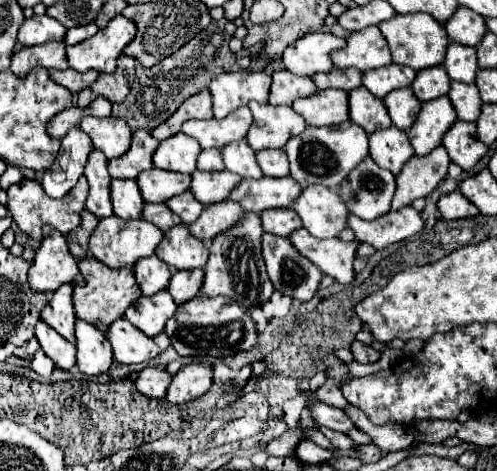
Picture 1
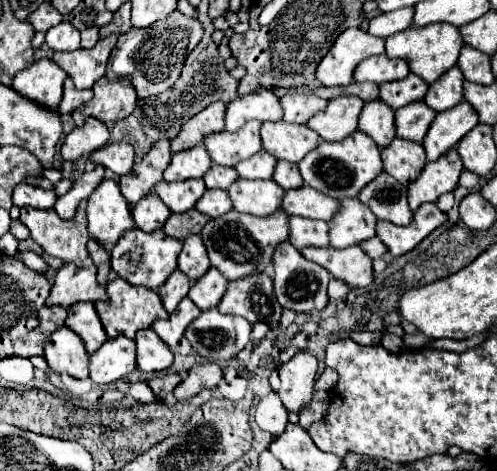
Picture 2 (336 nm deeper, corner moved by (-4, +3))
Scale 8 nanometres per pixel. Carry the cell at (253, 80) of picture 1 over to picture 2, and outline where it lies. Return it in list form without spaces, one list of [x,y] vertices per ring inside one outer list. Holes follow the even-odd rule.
[[[262,88],[256,92],[250,92],[242,98],[236,98],[226,108],[226,130],[236,132],[242,128],[248,120],[280,120],[282,118],[282,106],[274,90]]]

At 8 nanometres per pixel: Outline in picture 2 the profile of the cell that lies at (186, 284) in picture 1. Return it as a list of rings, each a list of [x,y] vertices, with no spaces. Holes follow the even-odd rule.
[[[212,266],[200,280],[196,280],[192,284],[192,290],[188,292],[188,298],[200,308],[200,310],[208,310],[218,306],[220,298],[224,296],[228,286],[228,280]]]

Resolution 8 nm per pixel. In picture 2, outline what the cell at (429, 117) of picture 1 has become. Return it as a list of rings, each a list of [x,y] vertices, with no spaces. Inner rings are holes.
[[[460,102],[452,110],[444,110],[444,114],[436,114],[428,134],[424,136],[424,148],[428,162],[438,160],[450,148],[454,148],[462,136],[466,136],[478,124],[478,114],[470,106],[470,102]]]

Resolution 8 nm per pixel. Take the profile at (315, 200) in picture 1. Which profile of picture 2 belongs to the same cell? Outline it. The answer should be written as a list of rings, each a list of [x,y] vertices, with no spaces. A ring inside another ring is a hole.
[[[342,198],[340,210],[334,214],[330,226],[330,246],[348,248],[360,244],[376,234],[376,216],[358,198]]]

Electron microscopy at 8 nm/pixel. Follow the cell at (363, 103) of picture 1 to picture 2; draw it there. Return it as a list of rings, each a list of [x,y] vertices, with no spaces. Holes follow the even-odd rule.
[[[382,100],[364,104],[358,124],[358,130],[366,132],[378,146],[388,146],[396,138],[394,110]]]

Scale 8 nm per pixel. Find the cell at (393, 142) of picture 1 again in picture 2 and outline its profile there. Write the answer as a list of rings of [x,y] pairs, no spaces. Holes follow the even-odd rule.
[[[394,138],[390,146],[380,148],[380,154],[384,170],[404,186],[414,182],[426,164],[426,154],[422,144],[408,142],[404,138]]]

